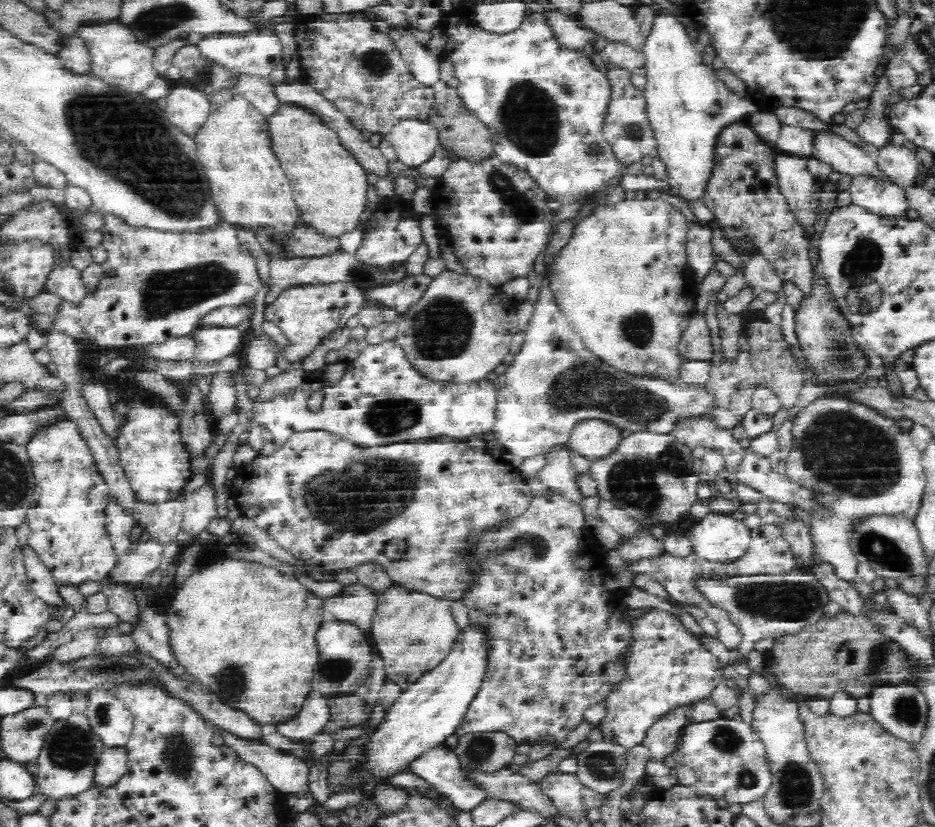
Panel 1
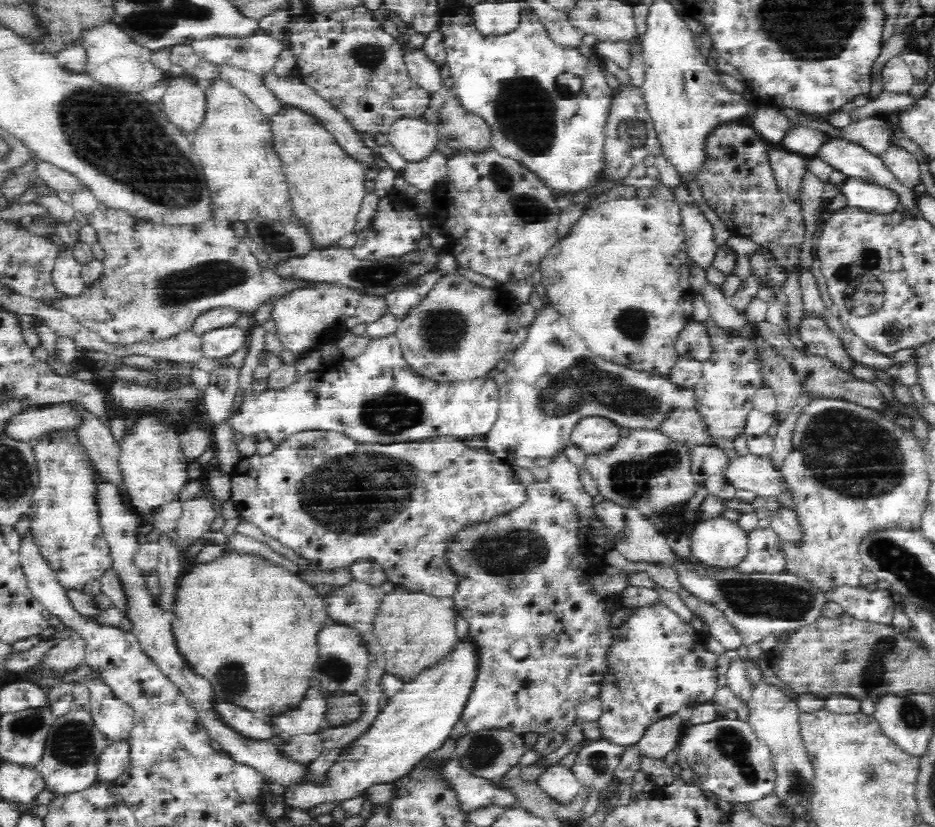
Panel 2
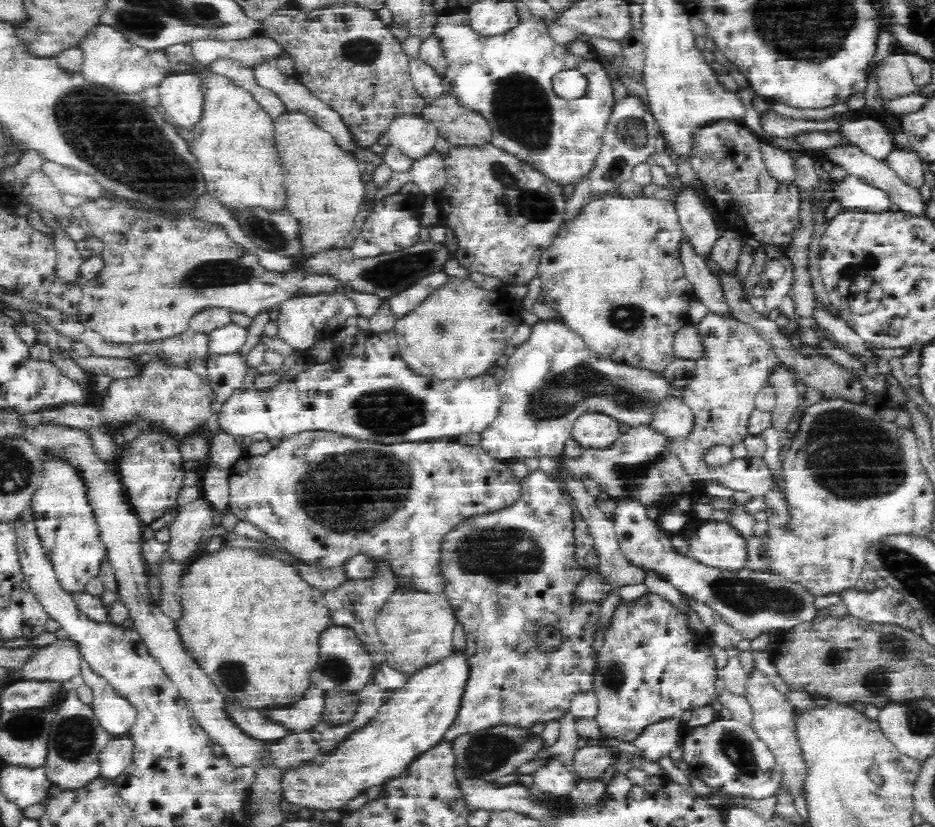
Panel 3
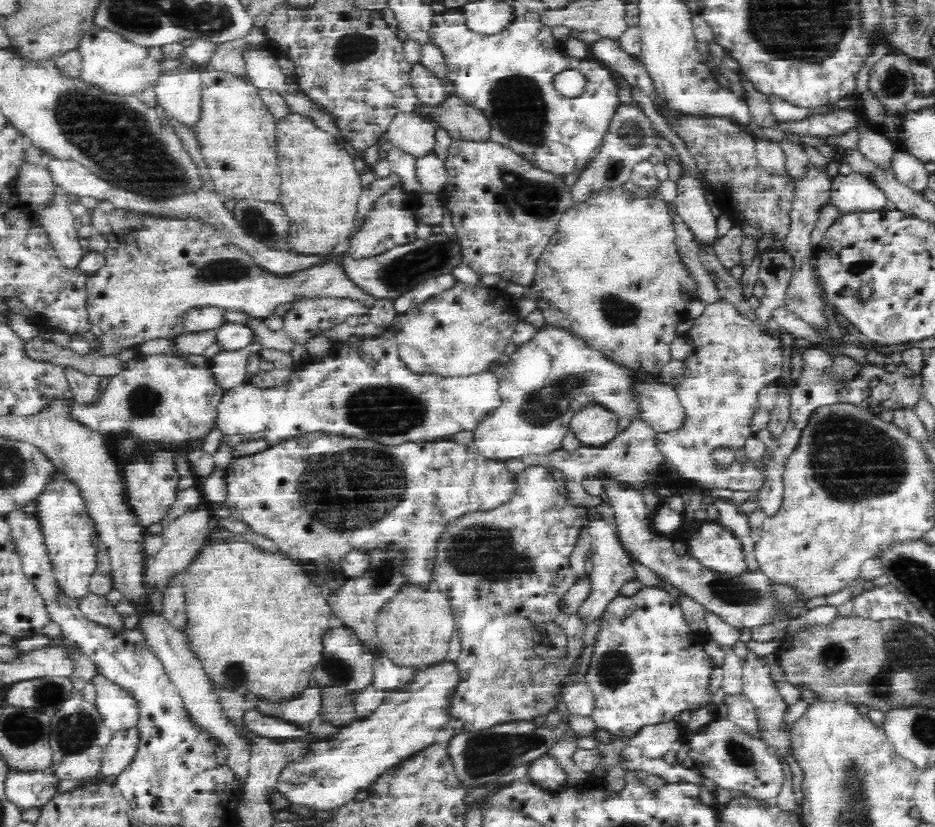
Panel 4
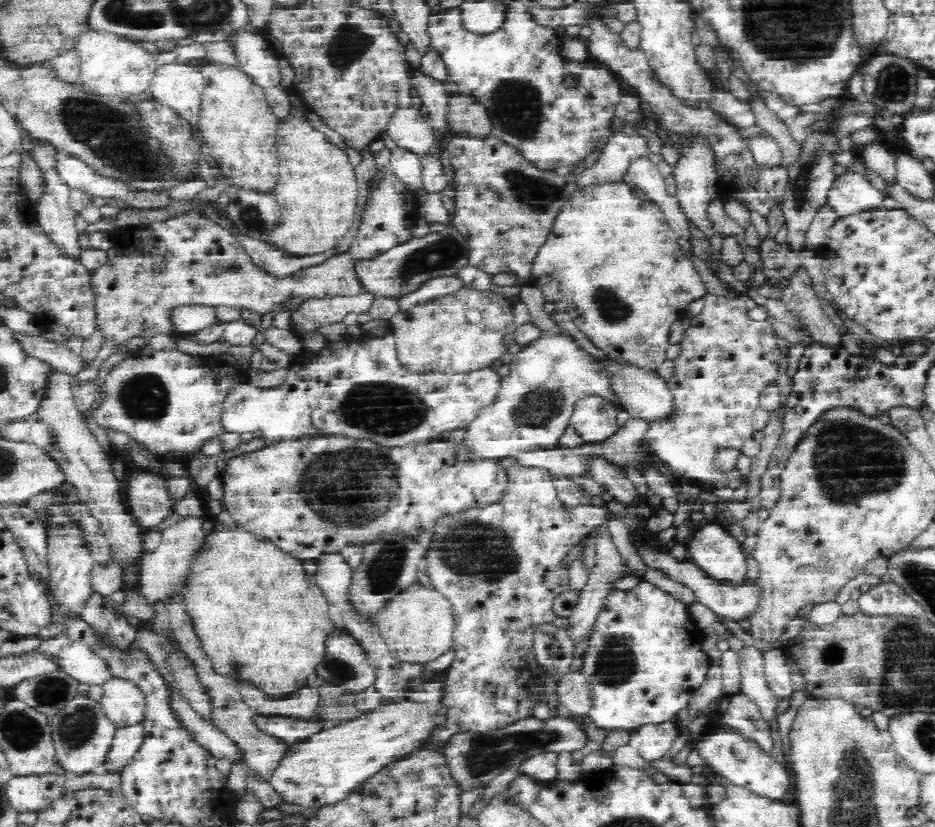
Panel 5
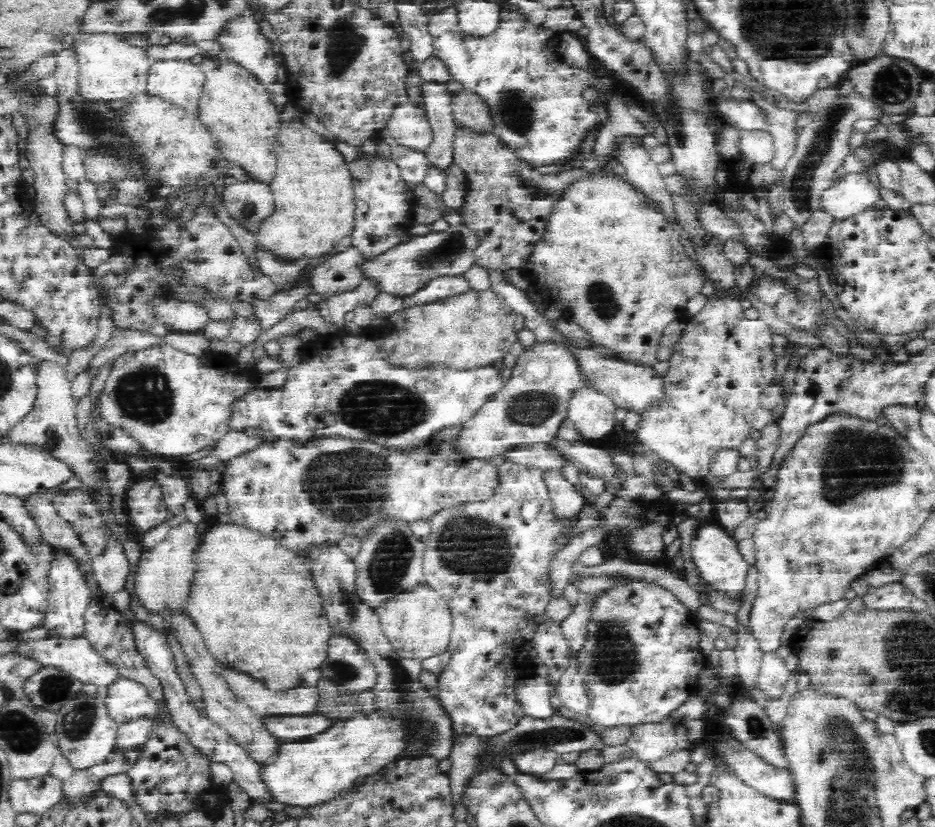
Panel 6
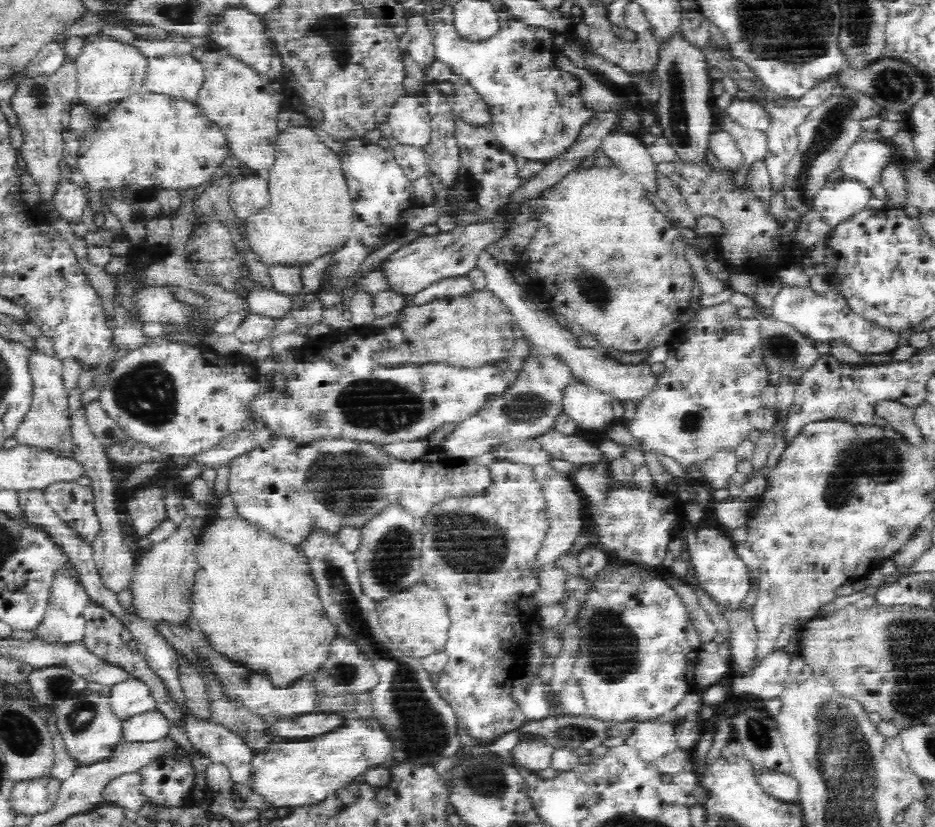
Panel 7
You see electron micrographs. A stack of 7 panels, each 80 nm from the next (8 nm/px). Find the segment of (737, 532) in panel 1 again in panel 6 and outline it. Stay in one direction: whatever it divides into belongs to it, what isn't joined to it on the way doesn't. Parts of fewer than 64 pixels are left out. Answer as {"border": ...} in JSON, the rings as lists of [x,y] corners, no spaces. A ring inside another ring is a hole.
{"border":[[[717,524],[696,530],[691,540],[691,554],[696,569],[700,572],[701,583],[708,586],[708,589],[730,600],[743,596],[749,564],[743,560],[743,556],[737,550],[737,542],[729,536],[728,532]]]}

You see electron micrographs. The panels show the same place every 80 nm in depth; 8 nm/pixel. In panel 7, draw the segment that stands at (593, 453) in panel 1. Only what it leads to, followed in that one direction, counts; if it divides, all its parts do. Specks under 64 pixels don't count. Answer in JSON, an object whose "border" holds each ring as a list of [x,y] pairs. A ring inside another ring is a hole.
{"border":[[[570,381],[562,389],[562,410],[576,422],[582,435],[606,431],[613,420],[612,402],[608,393],[600,391],[582,381]]]}

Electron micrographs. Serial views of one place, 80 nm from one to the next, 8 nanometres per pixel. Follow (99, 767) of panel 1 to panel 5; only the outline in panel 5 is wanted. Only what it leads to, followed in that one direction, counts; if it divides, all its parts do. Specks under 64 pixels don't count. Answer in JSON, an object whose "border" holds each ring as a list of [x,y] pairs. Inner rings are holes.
{"border":[[[144,723],[124,725],[115,730],[115,736],[102,768],[107,772],[120,772],[144,743]]]}

